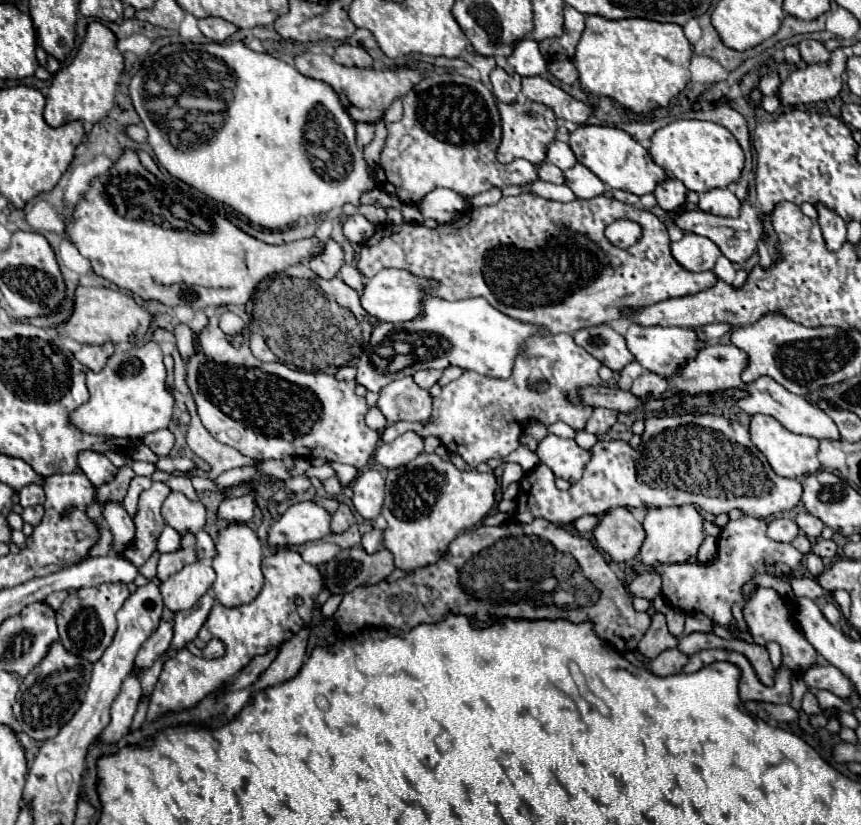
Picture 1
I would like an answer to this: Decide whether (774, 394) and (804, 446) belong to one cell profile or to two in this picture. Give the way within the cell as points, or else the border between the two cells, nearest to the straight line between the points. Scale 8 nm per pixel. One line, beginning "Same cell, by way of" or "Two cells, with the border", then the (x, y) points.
Two cells, with the border (753, 415), (763, 414), (774, 417), (789, 431), (794, 431), (801, 435), (809, 435), (809, 437), (814, 437), (818, 440)

